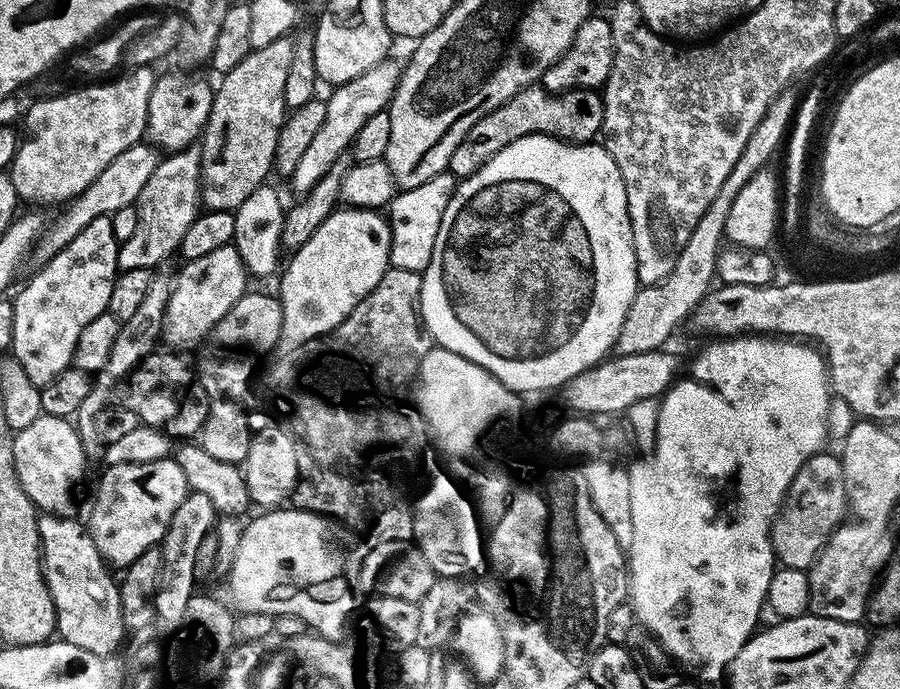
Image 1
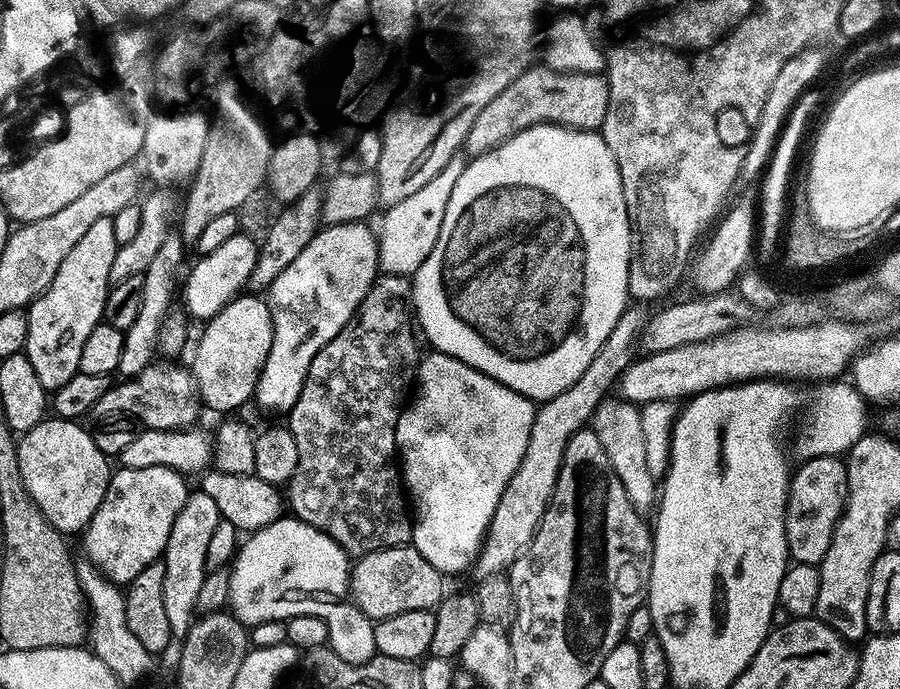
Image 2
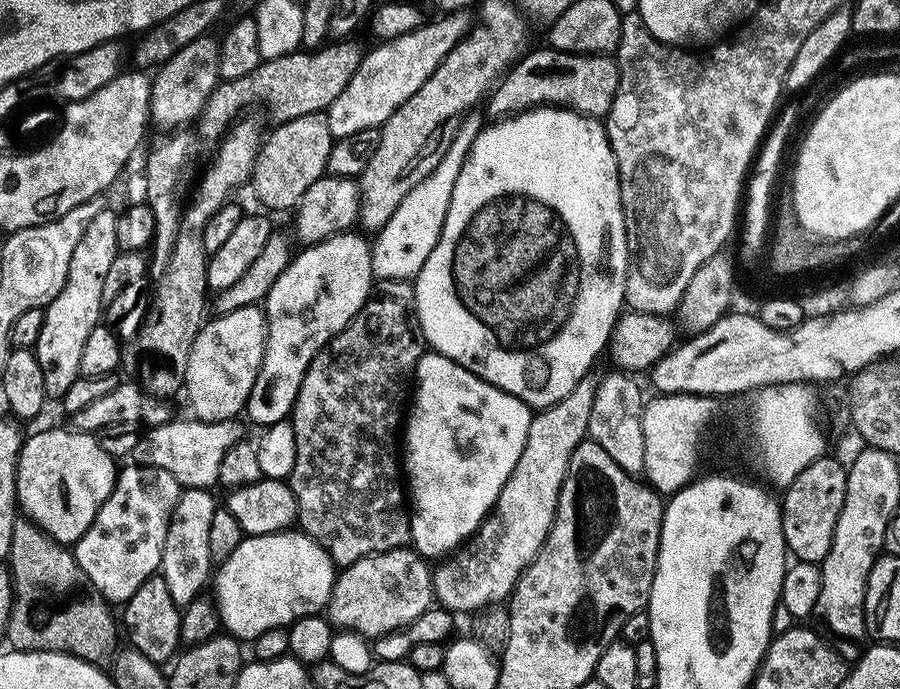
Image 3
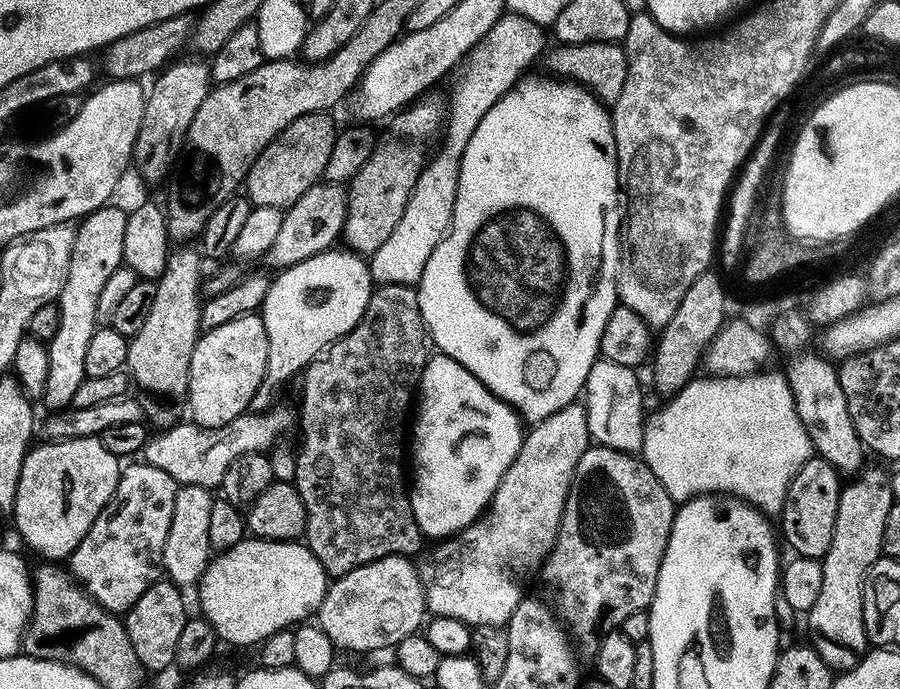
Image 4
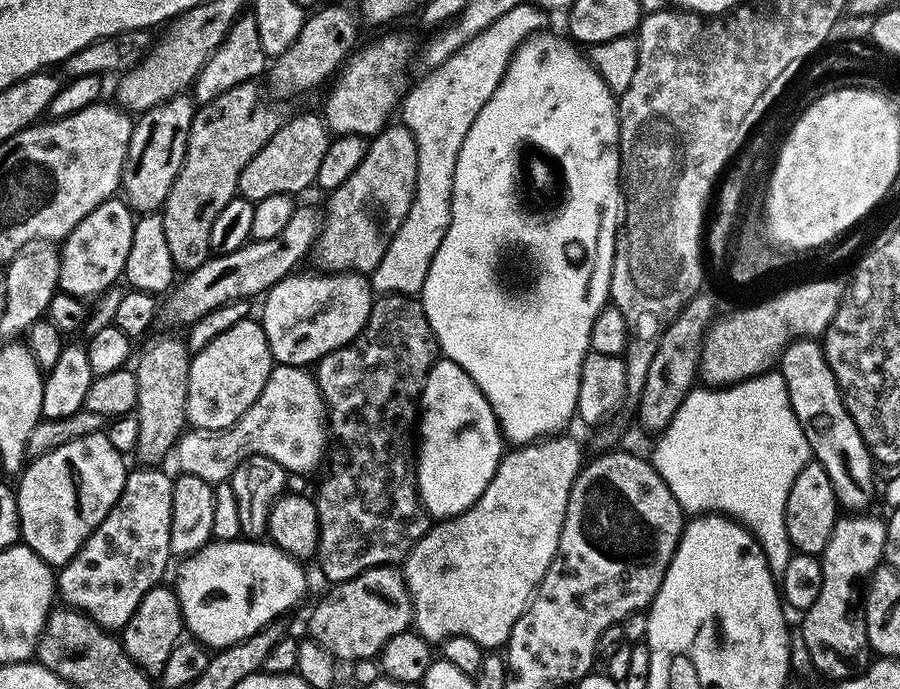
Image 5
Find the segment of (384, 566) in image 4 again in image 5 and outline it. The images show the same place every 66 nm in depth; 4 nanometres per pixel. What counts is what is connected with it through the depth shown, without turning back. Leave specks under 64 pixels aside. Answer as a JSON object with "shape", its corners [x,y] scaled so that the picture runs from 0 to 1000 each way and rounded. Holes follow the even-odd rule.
{"shape":[[[439,823],[412,824],[384,845],[366,852],[366,859],[351,877],[342,894],[341,922],[357,935],[374,959],[409,958],[421,954],[422,945],[438,926],[438,920],[454,916],[458,906],[458,869],[449,843],[448,829]]]}

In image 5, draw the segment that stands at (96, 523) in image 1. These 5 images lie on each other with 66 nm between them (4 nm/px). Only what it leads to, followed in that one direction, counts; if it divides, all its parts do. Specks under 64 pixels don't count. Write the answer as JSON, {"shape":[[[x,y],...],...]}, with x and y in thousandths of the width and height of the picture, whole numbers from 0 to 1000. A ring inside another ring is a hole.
{"shape":[[[156,676],[143,684],[140,700],[136,705],[136,717],[131,729],[113,752],[113,758],[96,781],[96,787],[82,804],[77,819],[70,820],[62,836],[64,865],[74,881],[83,882],[86,888],[94,888],[109,909],[121,914],[136,914],[140,903],[153,885],[153,874],[167,855],[174,852],[187,824],[187,813],[192,811],[189,798],[189,752],[191,750],[191,698],[190,689],[178,685],[173,676]]]}

